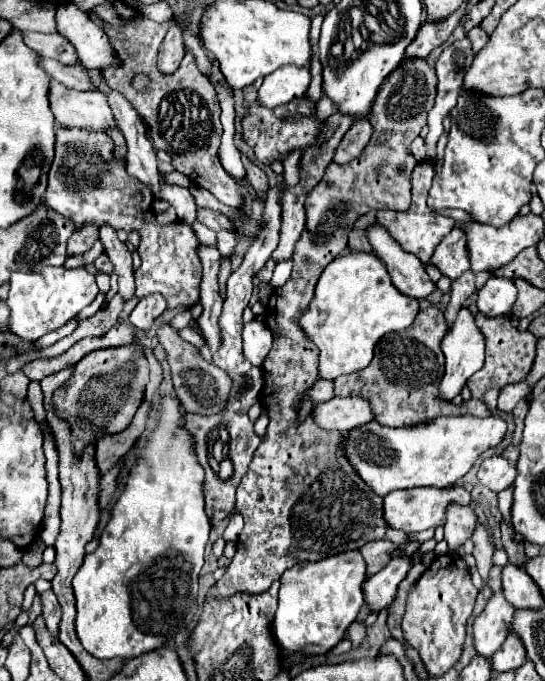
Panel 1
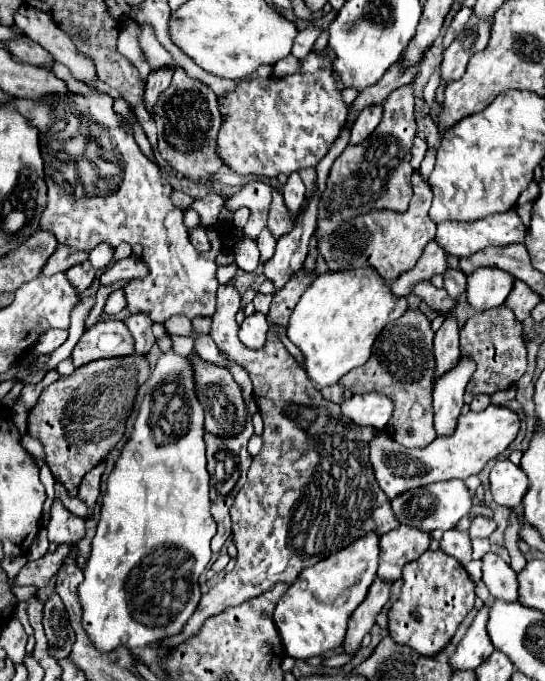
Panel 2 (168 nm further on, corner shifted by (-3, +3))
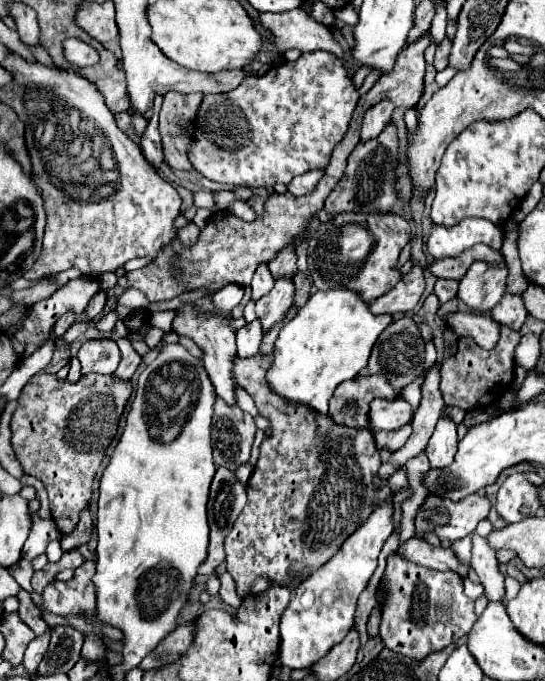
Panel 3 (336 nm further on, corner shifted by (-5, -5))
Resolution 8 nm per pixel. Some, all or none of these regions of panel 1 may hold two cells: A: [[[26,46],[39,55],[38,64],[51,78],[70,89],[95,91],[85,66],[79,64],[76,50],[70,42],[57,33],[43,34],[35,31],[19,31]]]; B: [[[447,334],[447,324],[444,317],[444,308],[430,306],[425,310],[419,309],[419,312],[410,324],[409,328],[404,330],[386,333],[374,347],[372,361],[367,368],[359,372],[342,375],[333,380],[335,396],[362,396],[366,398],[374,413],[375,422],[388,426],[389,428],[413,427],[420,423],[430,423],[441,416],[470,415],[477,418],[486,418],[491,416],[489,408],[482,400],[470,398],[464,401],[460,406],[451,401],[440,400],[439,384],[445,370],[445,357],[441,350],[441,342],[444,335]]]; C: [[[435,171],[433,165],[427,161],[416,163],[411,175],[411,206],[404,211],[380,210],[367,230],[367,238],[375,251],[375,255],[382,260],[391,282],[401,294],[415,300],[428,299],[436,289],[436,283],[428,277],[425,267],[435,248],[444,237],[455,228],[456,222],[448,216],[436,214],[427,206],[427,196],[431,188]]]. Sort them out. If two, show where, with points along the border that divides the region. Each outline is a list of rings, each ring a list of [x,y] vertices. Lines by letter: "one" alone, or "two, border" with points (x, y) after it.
A: two, border (39, 57), (51, 57), (65, 64), (78, 63)
B: one
C: two, border (373, 223), (382, 225), (407, 252), (412, 253), (426, 265)

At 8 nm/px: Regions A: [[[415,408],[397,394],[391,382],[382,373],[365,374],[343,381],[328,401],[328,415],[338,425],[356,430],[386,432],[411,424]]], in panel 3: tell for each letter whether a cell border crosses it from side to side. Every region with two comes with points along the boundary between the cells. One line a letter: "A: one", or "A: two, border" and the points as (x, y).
A: two, border (399, 395), (392, 400), (376, 398), (369, 405), (368, 420), (371, 429)

